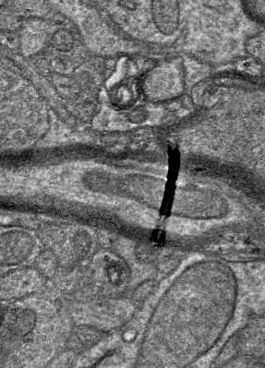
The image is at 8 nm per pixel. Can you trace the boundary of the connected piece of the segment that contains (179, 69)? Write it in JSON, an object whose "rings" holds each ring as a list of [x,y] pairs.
{"rings":[[[180,57],[156,61],[156,65],[142,77],[138,92],[141,91],[145,99],[155,103],[170,101],[185,93],[184,69]]]}

